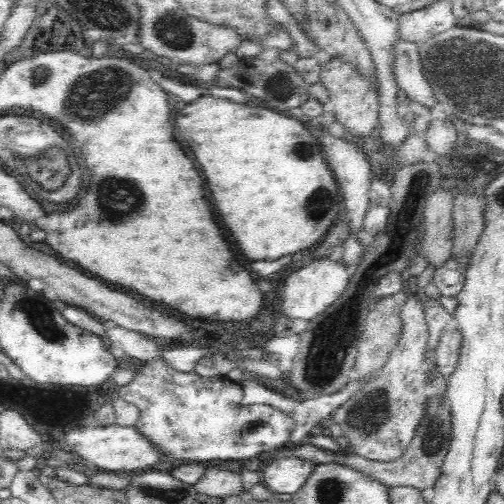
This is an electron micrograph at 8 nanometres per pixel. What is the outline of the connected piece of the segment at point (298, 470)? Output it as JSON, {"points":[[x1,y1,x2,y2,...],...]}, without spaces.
{"points":[[286,457,268,464,260,483,272,494,294,494,310,476,316,461]]}

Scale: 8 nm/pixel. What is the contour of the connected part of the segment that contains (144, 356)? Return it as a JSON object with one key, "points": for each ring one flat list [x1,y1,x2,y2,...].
{"points":[[109,324,104,329,109,348,122,349,124,360,145,363,152,358,162,358,161,343,155,339]]}

